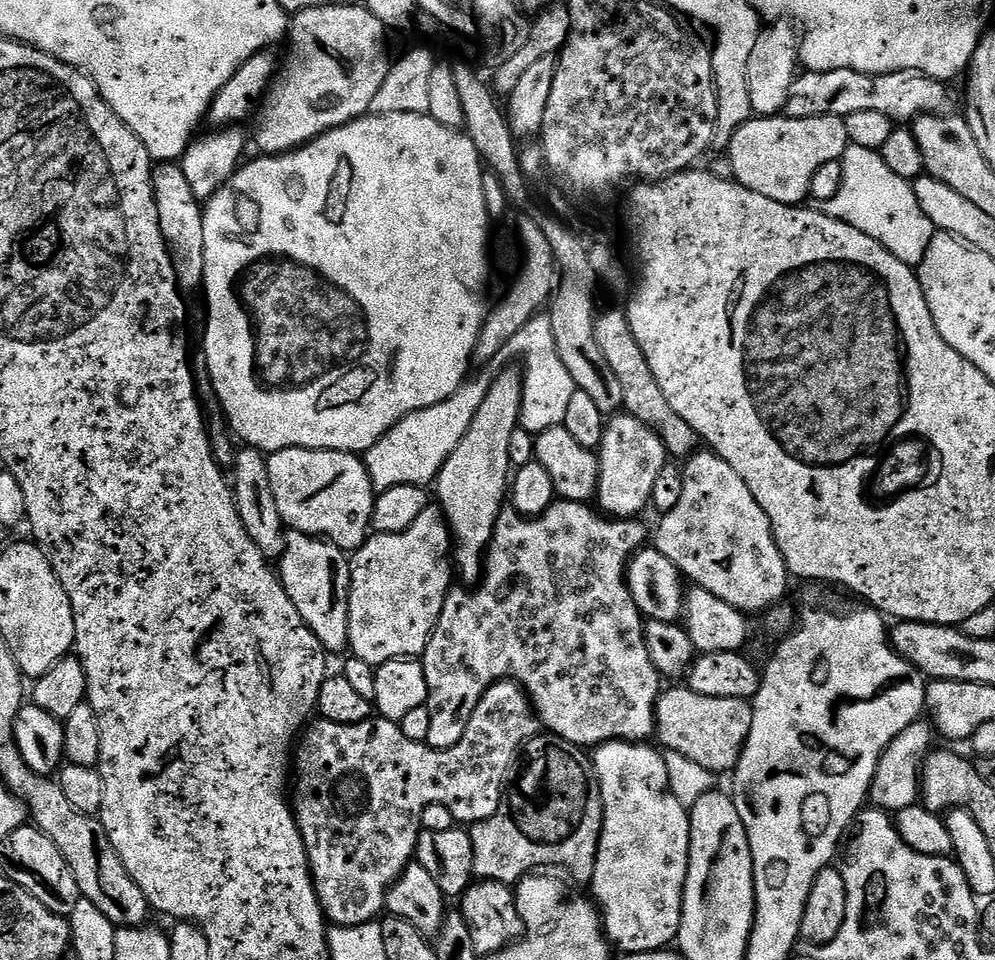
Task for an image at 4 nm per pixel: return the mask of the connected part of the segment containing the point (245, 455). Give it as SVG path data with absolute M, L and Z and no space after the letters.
M241 447L235 453L234 463L230 468L230 487L232 498L236 501L236 513L242 518L242 526L246 526L246 534L250 534L250 542L258 546L258 550L269 562L279 561L284 553L286 527L282 516L278 512L278 505L274 502L274 493L270 486L268 461L265 453L259 448Z

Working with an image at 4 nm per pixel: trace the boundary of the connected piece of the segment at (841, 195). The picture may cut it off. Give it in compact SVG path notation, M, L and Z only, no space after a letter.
M849 144L840 166L842 186L838 186L838 194L826 202L828 215L877 240L882 247L890 250L890 254L894 254L894 258L898 258L898 262L919 266L926 254L926 246L930 246L938 230L930 218L922 214L912 184L898 178L886 162L882 162L879 151L874 148Z

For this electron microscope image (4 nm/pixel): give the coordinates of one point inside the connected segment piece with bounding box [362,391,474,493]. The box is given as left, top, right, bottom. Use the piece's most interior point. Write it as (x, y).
(412, 453)

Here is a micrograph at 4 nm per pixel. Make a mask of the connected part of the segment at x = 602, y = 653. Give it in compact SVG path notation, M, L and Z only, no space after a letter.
M554 502L548 509L546 509L541 516L535 516L533 518L525 518L516 511L515 508L508 506L501 511L498 522L494 526L494 534L492 535L492 547L490 549L490 563L485 567L484 574L482 577L482 583L475 590L469 590L464 586L453 587L452 591L448 593L446 602L442 606L442 614L438 618L438 622L434 626L432 636L428 640L428 645L424 651L422 657L422 663L424 666L424 673L426 674L426 686L428 687L428 702L427 709L430 714L430 734L426 744L434 749L446 749L453 747L462 738L462 734L466 734L466 726L470 722L470 718L474 714L474 710L478 706L478 702L482 702L482 698L486 694L486 690L490 690L492 686L500 683L501 680L514 680L521 688L524 689L528 694L529 700L532 701L532 710L536 713L536 719L541 725L544 724L553 732L553 737L559 738L565 744L575 744L578 748L585 750L595 749L597 746L602 744L608 744L611 740L623 740L626 744L639 744L641 742L648 742L653 739L656 731L656 704L660 700L660 694L662 691L662 677L660 671L656 669L656 663L650 658L650 650L646 646L646 638L644 637L644 626L646 623L645 617L640 615L638 606L634 602L634 598L630 594L628 589L628 561L632 559L642 548L645 547L646 541L649 539L650 532L643 528L639 523L641 522L636 518L609 518L601 514L595 507L589 506L587 503L574 504L571 502Z

